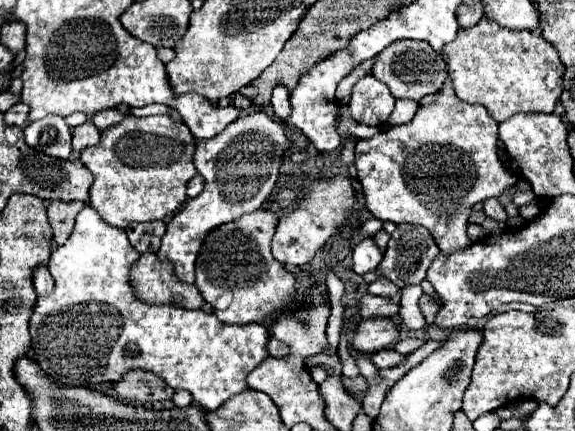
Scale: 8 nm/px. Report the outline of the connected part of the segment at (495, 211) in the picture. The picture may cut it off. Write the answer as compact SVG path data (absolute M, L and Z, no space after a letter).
M494 197L484 201L484 213L486 213L488 219L494 219L494 221L504 221L504 219L506 219L504 207L502 207Z

